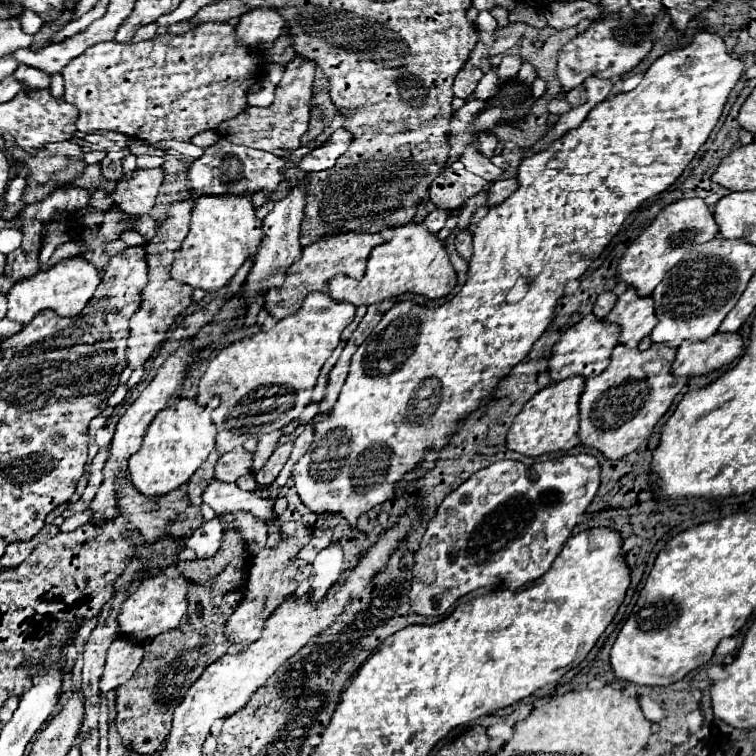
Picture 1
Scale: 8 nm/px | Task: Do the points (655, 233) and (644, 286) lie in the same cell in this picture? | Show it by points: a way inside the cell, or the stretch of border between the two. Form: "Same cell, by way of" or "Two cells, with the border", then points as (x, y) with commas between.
Same cell, by way of (658, 249), (654, 261), (649, 284)

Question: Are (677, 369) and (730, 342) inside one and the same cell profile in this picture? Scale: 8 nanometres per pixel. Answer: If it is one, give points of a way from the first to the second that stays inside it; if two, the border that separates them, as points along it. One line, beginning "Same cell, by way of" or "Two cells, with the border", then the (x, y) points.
Same cell, by way of (703, 369)

